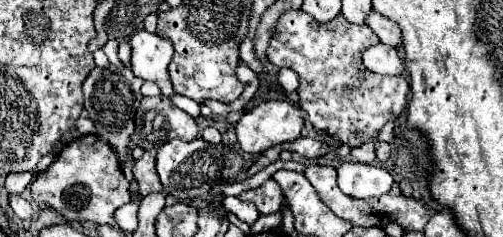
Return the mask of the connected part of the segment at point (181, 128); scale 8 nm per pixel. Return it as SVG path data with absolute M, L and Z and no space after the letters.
M162 95L142 97L134 123L136 129L130 141L132 145L142 147L144 151L156 151L170 139L190 141L198 137L196 121Z

